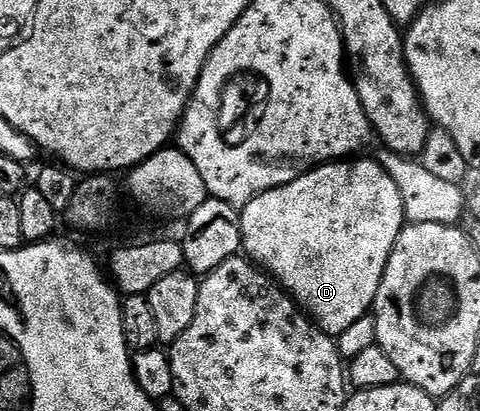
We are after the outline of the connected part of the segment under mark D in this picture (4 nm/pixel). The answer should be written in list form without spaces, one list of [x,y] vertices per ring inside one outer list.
[[[362,158],[323,163],[288,185],[260,193],[240,211],[242,251],[269,272],[331,337],[344,333],[348,325],[360,321],[373,308],[388,257],[402,228],[407,226],[404,201],[396,181],[392,181],[377,158]]]

